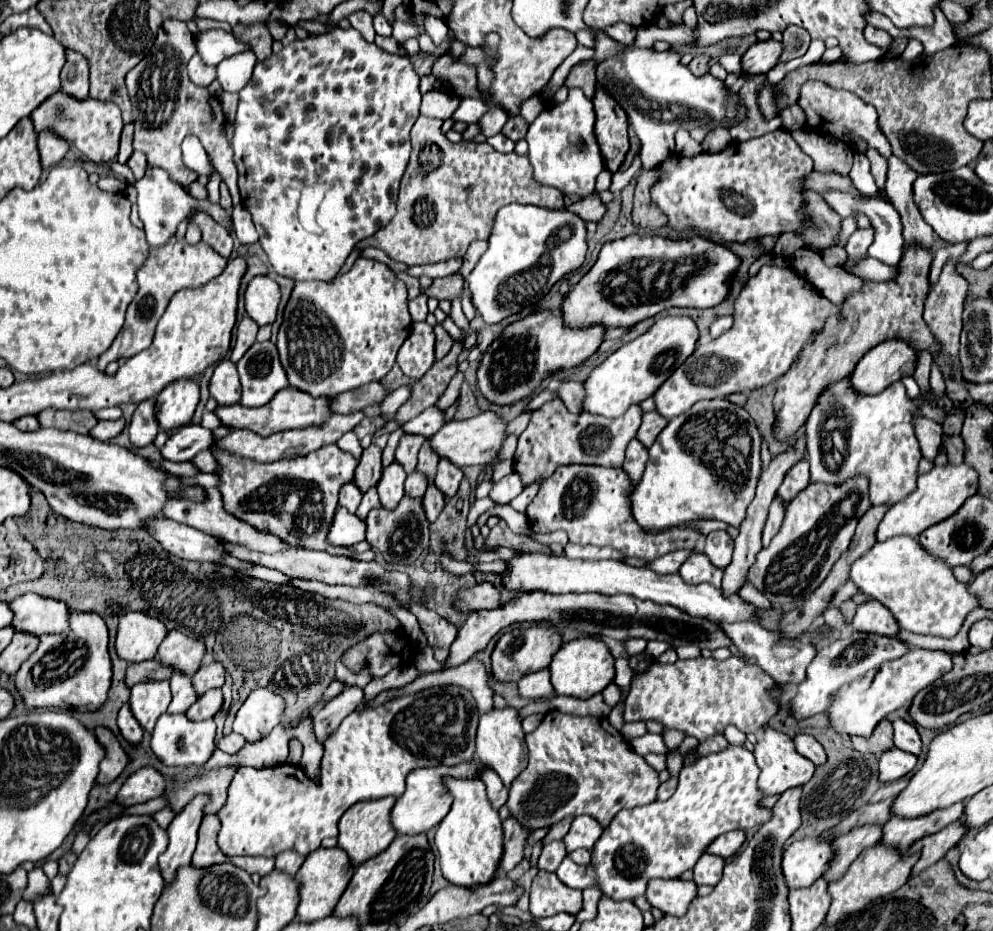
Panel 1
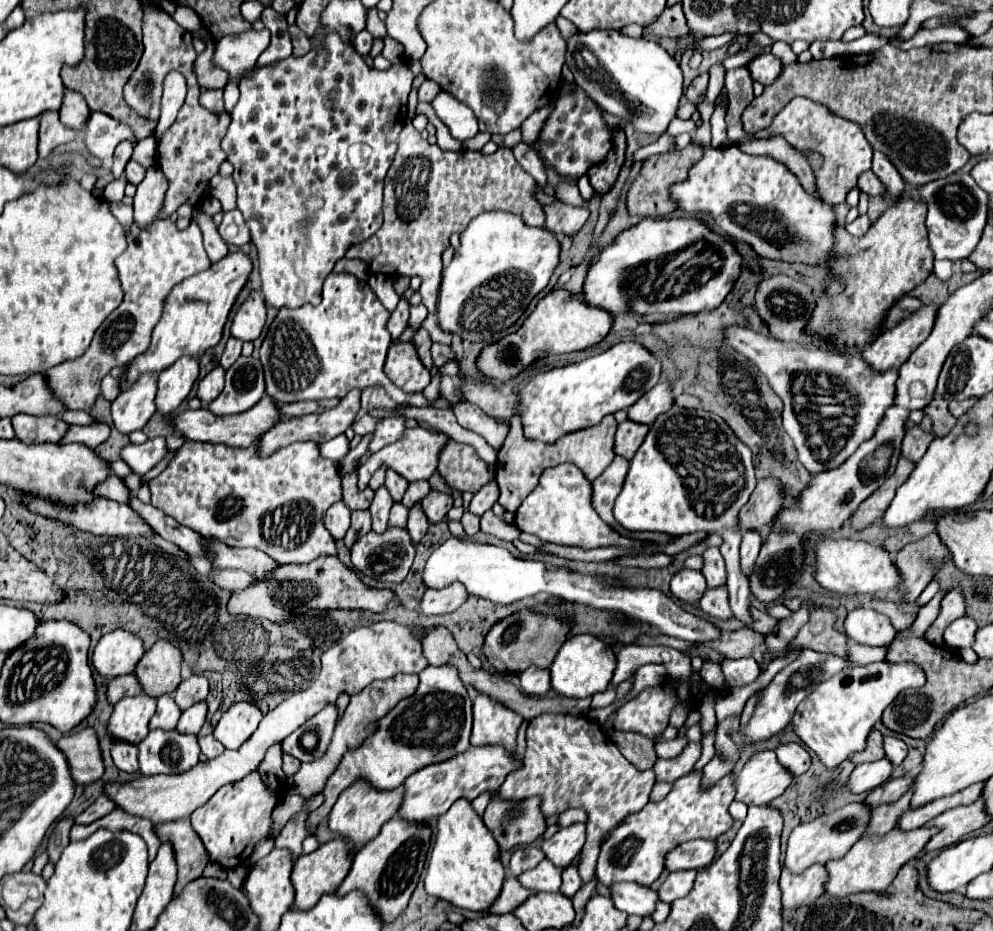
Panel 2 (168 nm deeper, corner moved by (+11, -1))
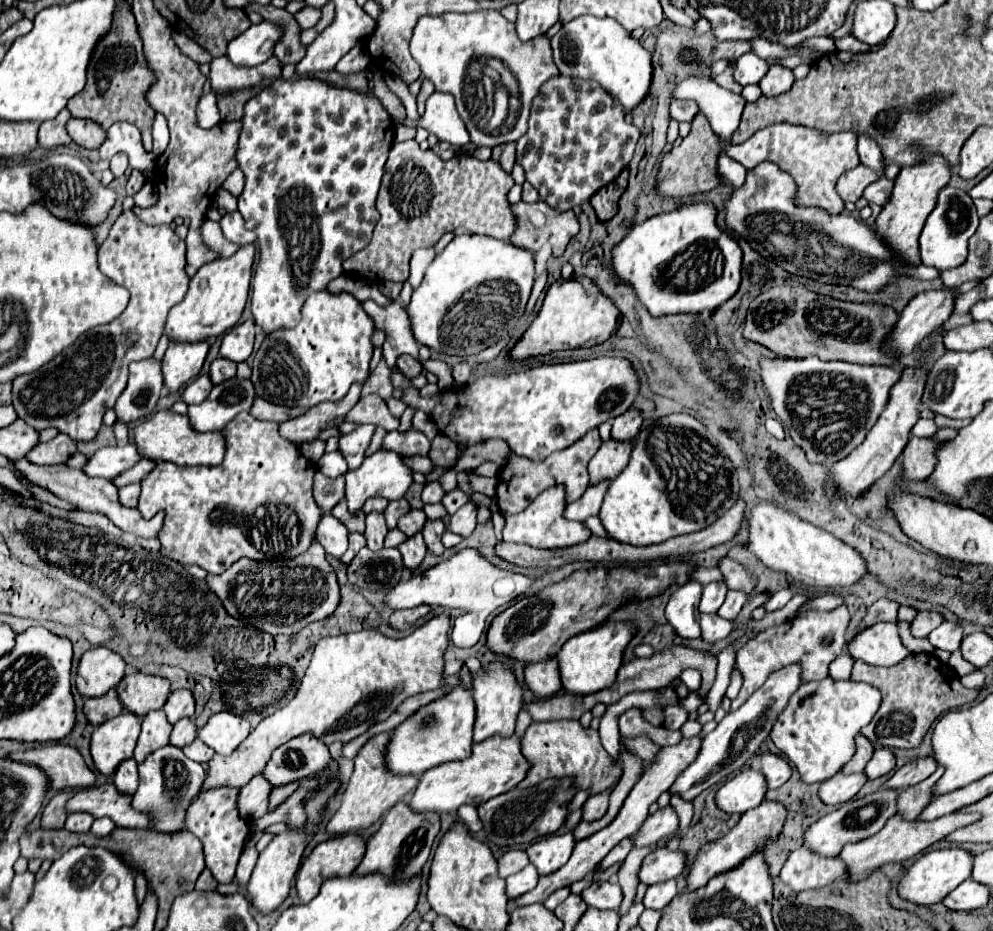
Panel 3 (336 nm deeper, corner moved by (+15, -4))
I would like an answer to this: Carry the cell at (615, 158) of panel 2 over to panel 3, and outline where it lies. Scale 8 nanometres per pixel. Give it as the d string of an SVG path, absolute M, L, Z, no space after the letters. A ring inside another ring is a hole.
M624 168L618 178L610 184L606 184L604 188L600 188L594 196L592 196L592 206L598 214L598 218L604 222L604 220L610 220L614 214L616 214L616 202L618 198L622 196L624 188L628 184L628 168Z

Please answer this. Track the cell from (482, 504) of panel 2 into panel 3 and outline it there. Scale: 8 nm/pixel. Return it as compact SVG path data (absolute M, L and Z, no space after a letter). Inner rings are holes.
M468 502L464 504L452 518L450 518L450 526L448 530L454 532L454 534L460 534L460 536L470 536L476 528L476 512L478 512L478 506L474 502Z

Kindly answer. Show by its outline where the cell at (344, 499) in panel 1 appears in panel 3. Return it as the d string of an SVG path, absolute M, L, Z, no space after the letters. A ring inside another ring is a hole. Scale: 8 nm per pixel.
M328 512L318 524L316 540L324 546L328 554L340 558L348 548L348 528Z

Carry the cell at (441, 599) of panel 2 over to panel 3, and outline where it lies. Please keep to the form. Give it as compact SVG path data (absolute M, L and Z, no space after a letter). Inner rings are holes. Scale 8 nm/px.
M420 604L418 608L396 610L396 612L392 612L392 616L388 618L388 624L394 626L394 628L402 628L402 630L406 630L406 628L410 628L418 618L426 616L430 610L432 610L432 606L428 606L428 604Z

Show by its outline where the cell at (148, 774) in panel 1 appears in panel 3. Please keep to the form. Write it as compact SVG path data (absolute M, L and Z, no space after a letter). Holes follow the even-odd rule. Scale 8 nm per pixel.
M72 812L68 814L68 820L66 820L66 830L68 832L88 832L90 826L94 822L94 816L92 814L86 814L86 812Z

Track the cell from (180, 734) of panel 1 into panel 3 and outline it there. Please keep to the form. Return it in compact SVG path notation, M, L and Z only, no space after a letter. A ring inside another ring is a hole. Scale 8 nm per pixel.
M168 744L148 754L148 758L138 764L138 772L140 772L140 786L134 792L132 800L134 808L148 812L154 822L152 828L158 832L184 830L184 812L200 792L200 786L206 776L204 768L198 762L184 756L182 748Z

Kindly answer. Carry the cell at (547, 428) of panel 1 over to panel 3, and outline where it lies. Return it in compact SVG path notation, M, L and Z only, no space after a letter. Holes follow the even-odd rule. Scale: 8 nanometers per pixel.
M592 428L584 438L580 438L578 442L574 442L570 448L552 452L542 462L530 462L528 458L510 452L508 462L500 468L500 472L496 476L498 478L496 500L498 500L498 508L500 508L502 516L510 516L510 514L516 514L516 512L524 510L542 490L550 488L552 484L564 484L566 486L568 502L578 500L584 494L584 490L590 486L588 460L596 454L596 448L600 448L600 444L602 444L600 432L598 432L598 428Z

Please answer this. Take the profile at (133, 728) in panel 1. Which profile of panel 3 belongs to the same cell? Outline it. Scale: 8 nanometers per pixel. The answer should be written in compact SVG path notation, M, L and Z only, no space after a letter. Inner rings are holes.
M134 758L124 760L114 772L114 784L124 794L134 794L138 786L138 764Z

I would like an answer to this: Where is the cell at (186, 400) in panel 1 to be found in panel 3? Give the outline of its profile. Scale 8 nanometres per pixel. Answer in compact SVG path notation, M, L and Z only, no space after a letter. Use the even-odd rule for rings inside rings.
M208 342L204 344L170 344L162 358L164 388L168 394L178 392L190 380L194 380L208 354Z

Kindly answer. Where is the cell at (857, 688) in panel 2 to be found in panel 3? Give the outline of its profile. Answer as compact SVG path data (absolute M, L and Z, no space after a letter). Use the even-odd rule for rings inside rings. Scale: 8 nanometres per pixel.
M824 678L818 682L806 682L792 696L790 706L778 716L770 734L776 748L792 760L802 780L822 782L832 778L856 752L856 736L870 724L872 716L882 704L882 694L876 686L856 680Z

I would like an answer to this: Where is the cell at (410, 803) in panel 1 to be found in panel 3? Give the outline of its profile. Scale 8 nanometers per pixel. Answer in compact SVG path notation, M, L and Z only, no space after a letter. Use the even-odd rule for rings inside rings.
M494 736L472 746L472 754L464 760L446 762L426 770L412 794L412 812L456 812L462 804L484 804L490 798L512 790L520 780L524 780L530 764L520 752L520 738L510 736L508 740Z

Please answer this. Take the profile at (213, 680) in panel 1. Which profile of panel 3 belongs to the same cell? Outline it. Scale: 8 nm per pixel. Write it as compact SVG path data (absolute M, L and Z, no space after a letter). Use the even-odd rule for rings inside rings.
M182 688L182 690L174 690L170 692L166 704L164 704L164 712L170 724L176 724L180 718L188 716L194 718L194 696L190 690Z

